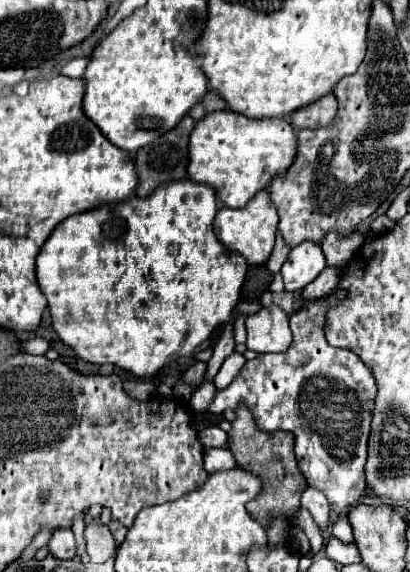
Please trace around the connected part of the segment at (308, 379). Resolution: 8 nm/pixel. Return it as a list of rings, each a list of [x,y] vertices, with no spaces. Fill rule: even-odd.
[[[336,290],[328,298],[308,306],[308,310],[300,310],[298,314],[290,316],[290,328],[294,334],[292,346],[280,354],[258,354],[256,360],[248,360],[242,372],[234,378],[234,382],[218,390],[214,402],[210,404],[210,412],[226,412],[238,410],[242,404],[250,410],[256,428],[266,434],[274,434],[278,430],[288,430],[296,436],[296,458],[300,464],[300,472],[304,474],[308,486],[320,490],[326,498],[330,508],[344,516],[350,512],[352,506],[360,502],[366,494],[366,480],[364,480],[364,464],[368,454],[368,438],[370,438],[370,424],[372,424],[372,410],[374,400],[378,394],[378,384],[374,374],[368,366],[352,352],[344,348],[334,348],[328,344],[324,336],[326,312],[330,308],[340,306],[348,298],[348,290]]]

